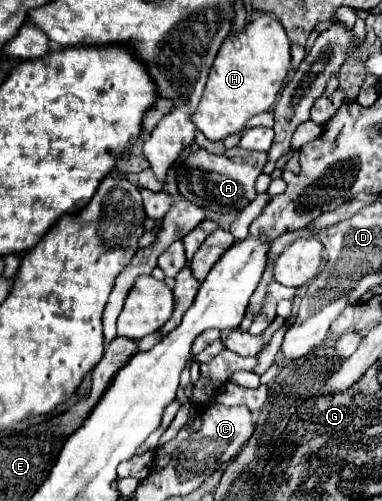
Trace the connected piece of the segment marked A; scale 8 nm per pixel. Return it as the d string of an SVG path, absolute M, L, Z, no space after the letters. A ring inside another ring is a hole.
M241 147L227 149L225 155L211 155L205 149L189 155L183 165L177 169L177 185L185 199L213 213L239 213L255 197L255 181L263 173L267 163L267 153L243 151Z

